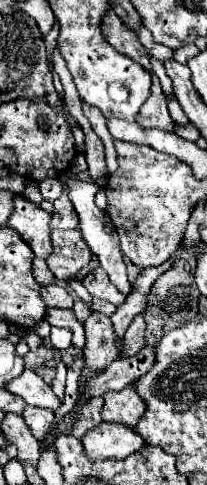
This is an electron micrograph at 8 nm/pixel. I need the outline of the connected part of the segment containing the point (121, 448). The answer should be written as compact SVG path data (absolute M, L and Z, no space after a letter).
M97 425L89 429L83 437L83 453L89 461L99 459L125 459L131 453L137 453L145 441L133 429L125 429L123 425Z

